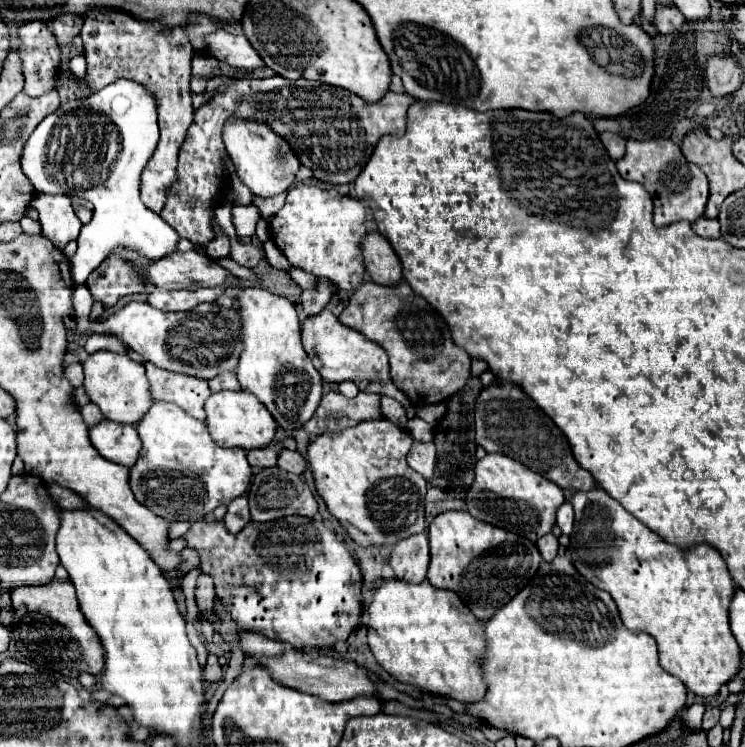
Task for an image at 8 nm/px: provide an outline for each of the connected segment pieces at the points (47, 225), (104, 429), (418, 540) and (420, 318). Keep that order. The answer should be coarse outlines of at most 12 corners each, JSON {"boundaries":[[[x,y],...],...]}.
{"boundaries":[[[39,194],[43,236],[59,250],[78,238],[82,223],[69,196]],[[101,420],[89,438],[103,458],[127,468],[141,440],[131,424]],[[427,532],[397,542],[389,560],[397,578],[423,582]],[[407,282],[361,284],[339,320],[387,352],[415,406],[447,400],[469,354]]]}

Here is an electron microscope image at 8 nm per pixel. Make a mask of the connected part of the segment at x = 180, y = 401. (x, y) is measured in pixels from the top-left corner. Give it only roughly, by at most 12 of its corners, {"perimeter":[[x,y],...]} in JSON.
{"perimeter":[[151,364],[153,400],[173,402],[205,420],[207,380],[167,372]]}

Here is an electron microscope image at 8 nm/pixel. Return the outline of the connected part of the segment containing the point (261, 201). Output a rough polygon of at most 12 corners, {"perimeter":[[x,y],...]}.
{"perimeter":[[285,192],[271,198],[253,198],[263,220],[277,214],[285,204]]}

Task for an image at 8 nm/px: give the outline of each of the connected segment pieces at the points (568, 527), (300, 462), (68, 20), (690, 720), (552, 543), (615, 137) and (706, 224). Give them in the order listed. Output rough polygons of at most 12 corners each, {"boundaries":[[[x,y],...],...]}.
{"boundaries":[[[569,502],[557,510],[557,526],[567,536],[573,530],[573,508]],[[281,448],[277,466],[301,474],[305,460],[299,452]],[[63,14],[49,20],[59,46],[71,44],[83,18]],[[691,704],[683,714],[683,724],[689,730],[701,728],[705,708]],[[545,534],[537,540],[545,562],[557,556],[557,538]],[[603,132],[605,144],[613,160],[623,158],[625,140],[619,134]],[[699,218],[693,230],[705,238],[719,238],[715,218]]]}

